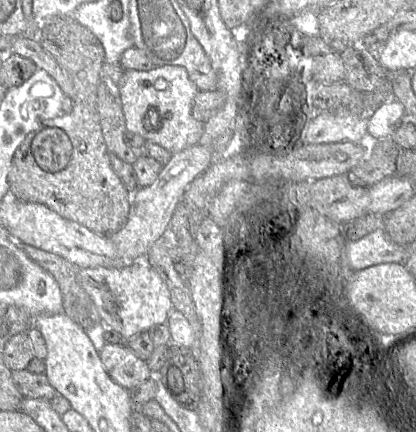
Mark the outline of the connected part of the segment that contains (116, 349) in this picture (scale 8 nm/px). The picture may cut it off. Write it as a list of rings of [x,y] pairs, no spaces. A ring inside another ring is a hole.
[[[106,342],[100,351],[100,360],[110,378],[125,389],[139,385],[154,376],[147,362],[127,345]]]

